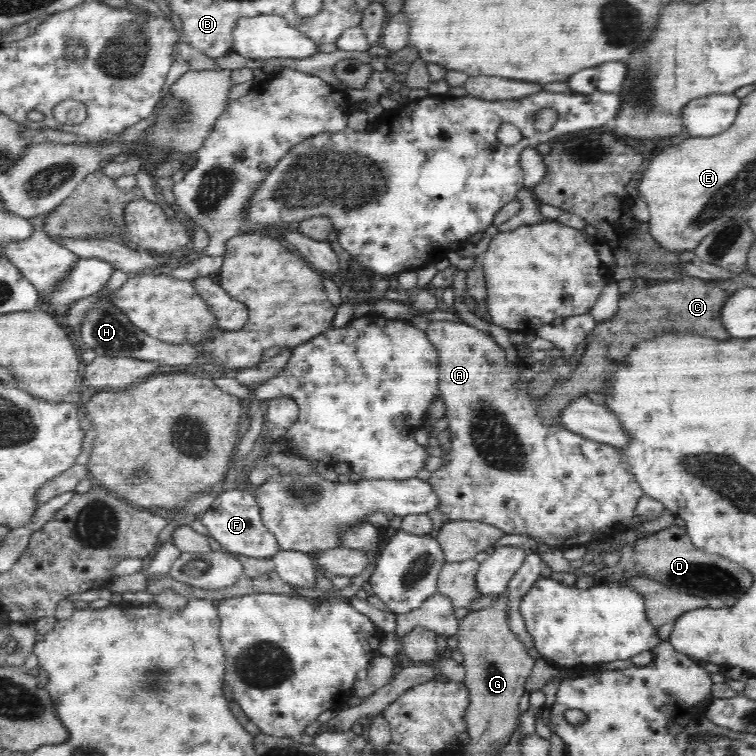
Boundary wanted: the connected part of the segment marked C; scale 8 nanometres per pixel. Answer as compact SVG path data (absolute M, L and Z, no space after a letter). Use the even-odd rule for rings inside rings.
M684 276L680 280L657 280L654 285L645 285L634 280L634 288L630 293L622 293L618 312L610 320L596 323L588 335L587 352L582 354L577 367L566 382L557 382L544 396L540 404L539 415L545 422L554 422L562 410L570 404L570 400L578 396L591 395L596 398L600 392L606 392L610 386L610 378L617 366L630 354L630 350L640 340L650 340L650 336L658 336L664 332L684 332L698 334L716 340L728 340L728 332L720 322L722 304L740 288L740 281L732 278L722 280L704 280ZM672 306L670 314L656 314L660 308ZM662 320L664 322L652 322Z

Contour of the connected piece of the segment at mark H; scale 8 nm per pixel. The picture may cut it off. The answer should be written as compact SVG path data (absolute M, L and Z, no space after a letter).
M120 269L114 270L114 274L110 276L108 284L104 284L98 292L96 292L96 306L92 306L84 318L84 322L80 324L77 335L81 337L82 347L84 349L92 349L97 356L108 356L112 358L135 358L136 360L146 360L155 362L164 366L190 366L203 361L202 349L200 345L190 344L170 344L169 342L161 342L146 332L134 326L127 316L114 304L109 301L109 296L118 290L130 277L131 274Z

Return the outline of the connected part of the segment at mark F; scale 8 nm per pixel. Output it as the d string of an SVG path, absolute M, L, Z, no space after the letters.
M227 487L214 499L210 508L202 513L200 520L209 532L208 535L215 538L222 545L222 549L234 555L273 559L278 552L281 552L277 538L262 522L258 501L251 489L244 491L235 487Z

